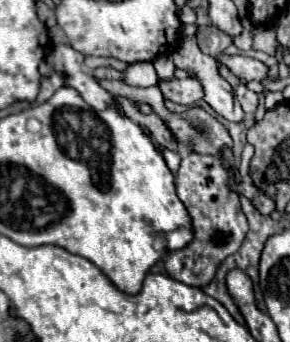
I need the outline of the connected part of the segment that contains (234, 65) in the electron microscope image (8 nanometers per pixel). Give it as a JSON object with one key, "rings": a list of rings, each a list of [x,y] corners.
{"rings":[[[221,53],[217,57],[217,61],[227,67],[235,77],[239,77],[243,83],[245,81],[251,81],[251,79],[267,79],[267,67],[257,61],[257,59],[251,59],[251,57],[243,57],[243,55],[227,55],[227,53]]]}

